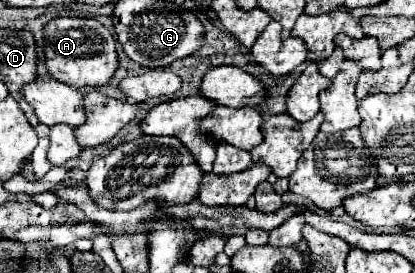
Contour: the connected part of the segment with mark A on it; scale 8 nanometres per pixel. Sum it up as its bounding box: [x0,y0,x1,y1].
[45,17,119,87]

